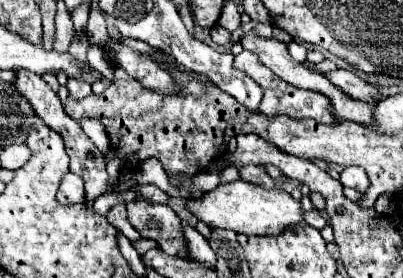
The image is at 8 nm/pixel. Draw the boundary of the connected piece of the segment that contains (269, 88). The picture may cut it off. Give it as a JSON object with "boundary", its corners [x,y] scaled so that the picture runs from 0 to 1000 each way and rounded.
{"boundary":[[[600,183],[596,198],[581,205],[581,241],[605,255],[610,270],[620,270],[645,313],[650,313],[650,371],[645,371],[645,406],[660,406],[660,414],[675,414],[675,406],[705,406],[705,414],[725,414],[725,421],[769,421],[769,428],[784,428],[789,442],[804,442],[804,450],[834,450],[844,442],[844,428],[829,414],[829,392],[824,392],[824,371],[814,363],[809,342],[789,342],[779,327],[754,327],[754,320],[739,320],[739,313],[725,313],[720,299],[705,299],[685,263],[675,263],[665,241],[655,241],[655,227],[645,227],[645,212],[635,205],[635,191],[625,183]]]}

